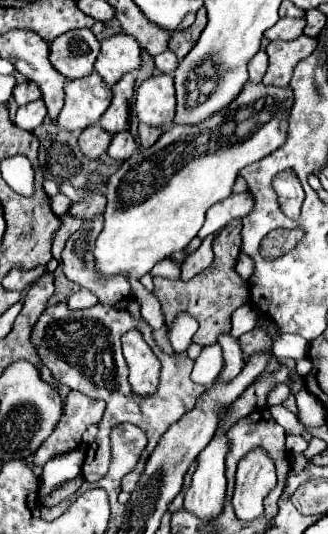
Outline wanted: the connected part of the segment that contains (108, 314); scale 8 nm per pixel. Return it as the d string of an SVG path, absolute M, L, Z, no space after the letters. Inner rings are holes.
M127 297L115 305L95 305L89 309L81 309L81 311L71 311L65 303L57 303L57 305L49 305L39 321L35 323L33 331L31 331L31 343L37 347L41 361L51 369L51 375L55 381L77 389L89 397L95 399L103 399L107 403L107 413L99 423L99 435L95 439L97 449L89 447L86 452L85 461L83 463L83 477L87 481L99 481L107 475L109 465L111 465L111 429L119 423L133 423L137 427L141 427L149 439L149 447L145 447L143 457L139 457L137 467L127 473L121 481L121 489L123 491L133 491L137 485L139 475L143 473L145 461L149 457L149 453L155 449L157 441L161 439L161 435L175 423L179 421L187 411L193 409L193 405L199 401L199 397L207 391L205 385L197 385L189 379L191 369L193 369L193 361L187 357L187 353L181 353L179 357L175 355L167 355L163 353L157 343L151 337L151 327L147 325L147 321L141 317L139 313L139 303L133 297ZM137 329L143 333L145 341L149 343L149 347L153 349L153 353L157 355L157 359L161 361L161 377L159 377L159 387L153 395L137 395L133 393L127 377L129 377L129 369L127 363L123 359L121 353L121 335Z

